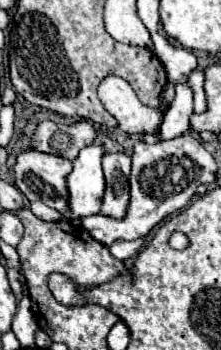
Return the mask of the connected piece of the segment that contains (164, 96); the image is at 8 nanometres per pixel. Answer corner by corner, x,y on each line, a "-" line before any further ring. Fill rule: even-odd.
109,75
99,85
99,99
105,109
117,119
119,127
129,135
155,135
161,119
175,97
175,85
169,81
161,93
159,107
143,105
131,85
115,75

